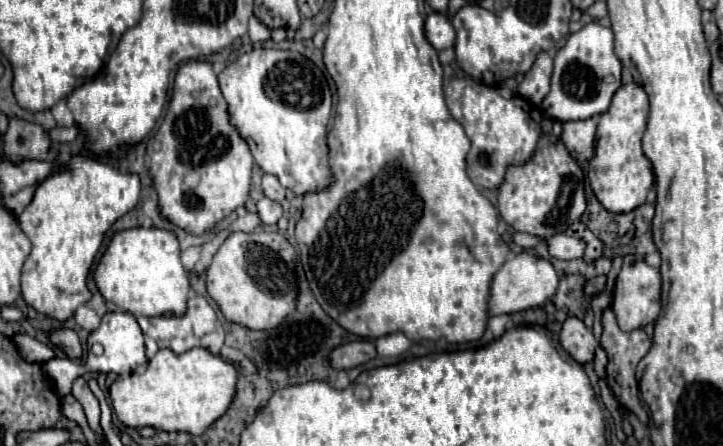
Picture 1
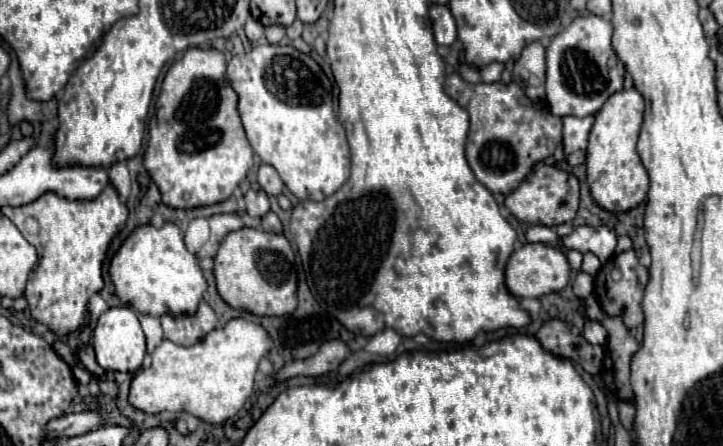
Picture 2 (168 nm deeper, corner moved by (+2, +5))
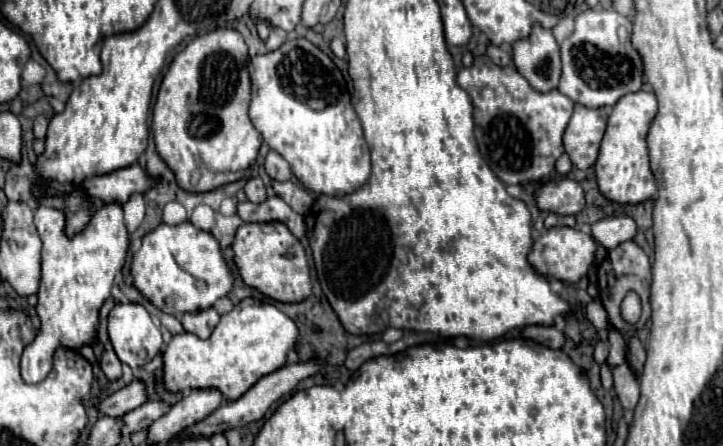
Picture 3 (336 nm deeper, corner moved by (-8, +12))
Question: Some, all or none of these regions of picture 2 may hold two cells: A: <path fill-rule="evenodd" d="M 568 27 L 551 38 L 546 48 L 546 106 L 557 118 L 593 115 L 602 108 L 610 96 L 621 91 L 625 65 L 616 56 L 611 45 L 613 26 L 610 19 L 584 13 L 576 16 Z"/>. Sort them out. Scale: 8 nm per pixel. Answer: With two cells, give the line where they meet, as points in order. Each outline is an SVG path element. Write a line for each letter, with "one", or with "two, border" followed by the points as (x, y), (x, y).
A: one

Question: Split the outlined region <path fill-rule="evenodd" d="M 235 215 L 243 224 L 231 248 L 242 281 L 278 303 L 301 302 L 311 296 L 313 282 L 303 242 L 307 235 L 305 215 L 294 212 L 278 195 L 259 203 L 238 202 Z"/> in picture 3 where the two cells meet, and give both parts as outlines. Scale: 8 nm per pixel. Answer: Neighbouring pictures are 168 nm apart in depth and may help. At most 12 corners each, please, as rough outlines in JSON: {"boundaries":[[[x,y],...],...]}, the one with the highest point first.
{"boundaries":[[[278,195],[259,203],[238,202],[243,223],[282,222],[301,240],[305,215]],[[243,223],[242,281],[278,303],[311,296],[305,244],[284,223]]]}

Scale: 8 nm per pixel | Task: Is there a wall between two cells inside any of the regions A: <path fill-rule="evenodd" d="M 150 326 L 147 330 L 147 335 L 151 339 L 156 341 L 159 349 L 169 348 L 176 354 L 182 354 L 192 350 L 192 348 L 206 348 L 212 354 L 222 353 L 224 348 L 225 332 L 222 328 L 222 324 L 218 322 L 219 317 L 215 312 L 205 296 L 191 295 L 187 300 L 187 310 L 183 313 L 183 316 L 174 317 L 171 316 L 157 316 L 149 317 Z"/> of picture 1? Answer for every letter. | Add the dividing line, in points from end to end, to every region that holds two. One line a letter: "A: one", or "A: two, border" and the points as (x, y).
A: one

